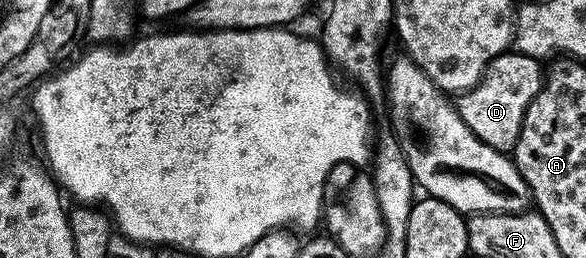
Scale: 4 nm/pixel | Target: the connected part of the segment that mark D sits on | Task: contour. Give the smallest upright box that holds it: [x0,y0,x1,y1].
[454,52,545,151]

